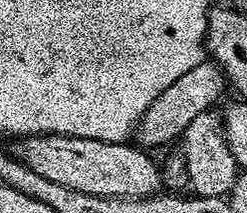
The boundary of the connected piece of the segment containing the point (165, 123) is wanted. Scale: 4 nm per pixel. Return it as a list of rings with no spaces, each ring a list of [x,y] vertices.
[[[205,61],[196,64],[194,69],[190,69],[190,73],[182,73],[182,77],[178,77],[178,81],[174,81],[174,85],[169,85],[164,92],[158,93],[158,97],[154,97],[154,105],[150,105],[150,109],[146,109],[146,113],[136,125],[134,132],[135,142],[144,149],[164,147],[167,143],[175,144],[180,136],[184,134],[186,125],[190,125],[190,121],[194,121],[194,117],[198,117],[198,113],[213,110],[217,106],[215,103],[219,101],[224,87],[226,91],[224,73],[215,63]]]

